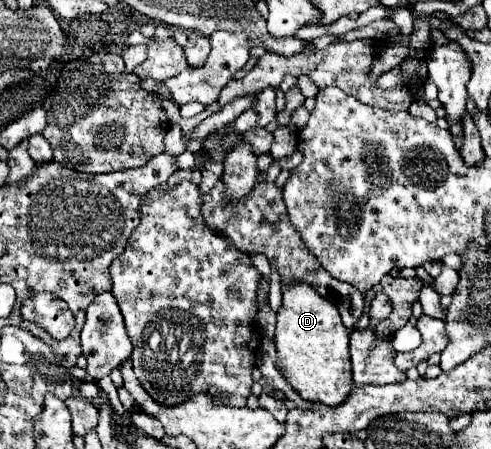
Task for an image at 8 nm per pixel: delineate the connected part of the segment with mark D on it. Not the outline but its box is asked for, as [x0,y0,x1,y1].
[274,281,352,405]

